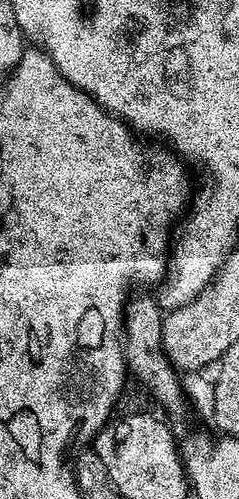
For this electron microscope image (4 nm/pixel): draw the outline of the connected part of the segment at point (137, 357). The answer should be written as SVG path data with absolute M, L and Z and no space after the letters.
M135 293L126 303L124 315L124 337L122 349L126 355L129 373L134 374L150 389L150 394L170 414L178 414L187 409L188 402L182 393L182 379L179 371L168 360L162 348L163 307L157 297L149 298L146 294Z

